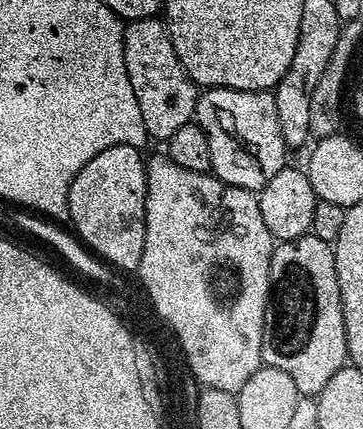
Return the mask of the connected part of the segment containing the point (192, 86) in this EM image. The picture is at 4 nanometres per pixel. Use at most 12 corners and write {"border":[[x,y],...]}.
{"border":[[159,16],[124,27],[149,138],[196,115],[198,86]]}

